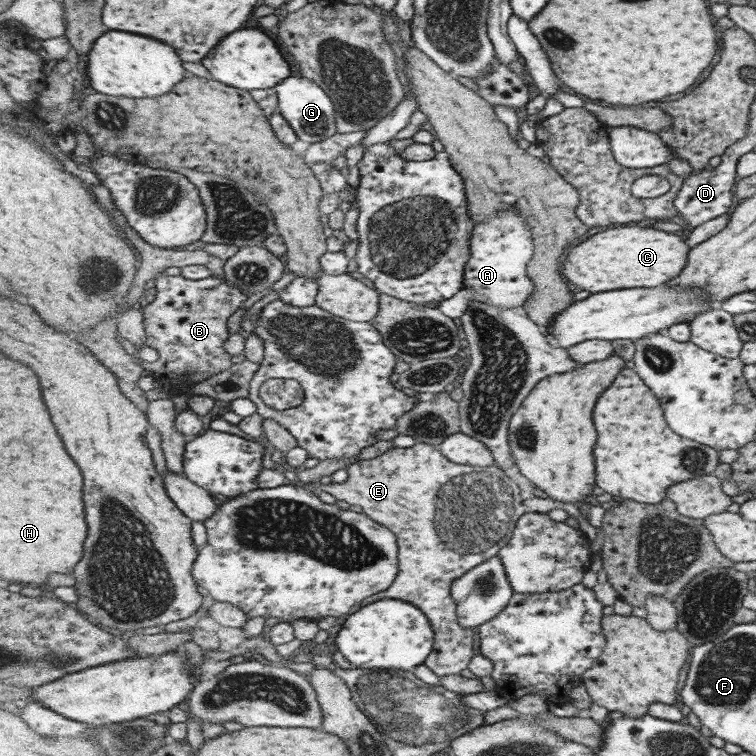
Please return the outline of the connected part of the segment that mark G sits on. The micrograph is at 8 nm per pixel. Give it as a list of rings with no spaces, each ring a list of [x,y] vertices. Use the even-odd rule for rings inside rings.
[[[291,76],[277,85],[275,92],[278,97],[277,110],[283,113],[283,116],[289,121],[301,141],[317,144],[338,134],[334,102],[318,83],[309,78]]]

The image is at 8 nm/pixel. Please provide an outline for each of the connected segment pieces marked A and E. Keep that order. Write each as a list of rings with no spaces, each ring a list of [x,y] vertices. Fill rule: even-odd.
[[[508,211],[476,224],[471,238],[471,260],[466,266],[466,282],[453,298],[441,301],[439,310],[449,318],[461,318],[471,301],[485,301],[503,308],[524,306],[535,294],[535,284],[527,276],[527,262],[535,252],[534,235],[527,218]]]
[[[419,442],[407,448],[392,447],[373,459],[354,462],[346,470],[348,478],[345,482],[319,484],[315,492],[328,492],[336,500],[359,506],[375,522],[398,535],[400,547],[400,572],[394,585],[369,597],[364,604],[387,598],[413,603],[429,618],[435,631],[434,652],[427,657],[425,665],[440,678],[460,675],[470,668],[473,656],[477,655],[477,629],[467,629],[459,623],[457,602],[451,595],[454,583],[476,566],[498,557],[502,548],[509,544],[519,518],[529,512],[523,505],[519,486],[507,480],[505,472],[497,464],[489,468],[461,465],[447,458],[439,446]]]

